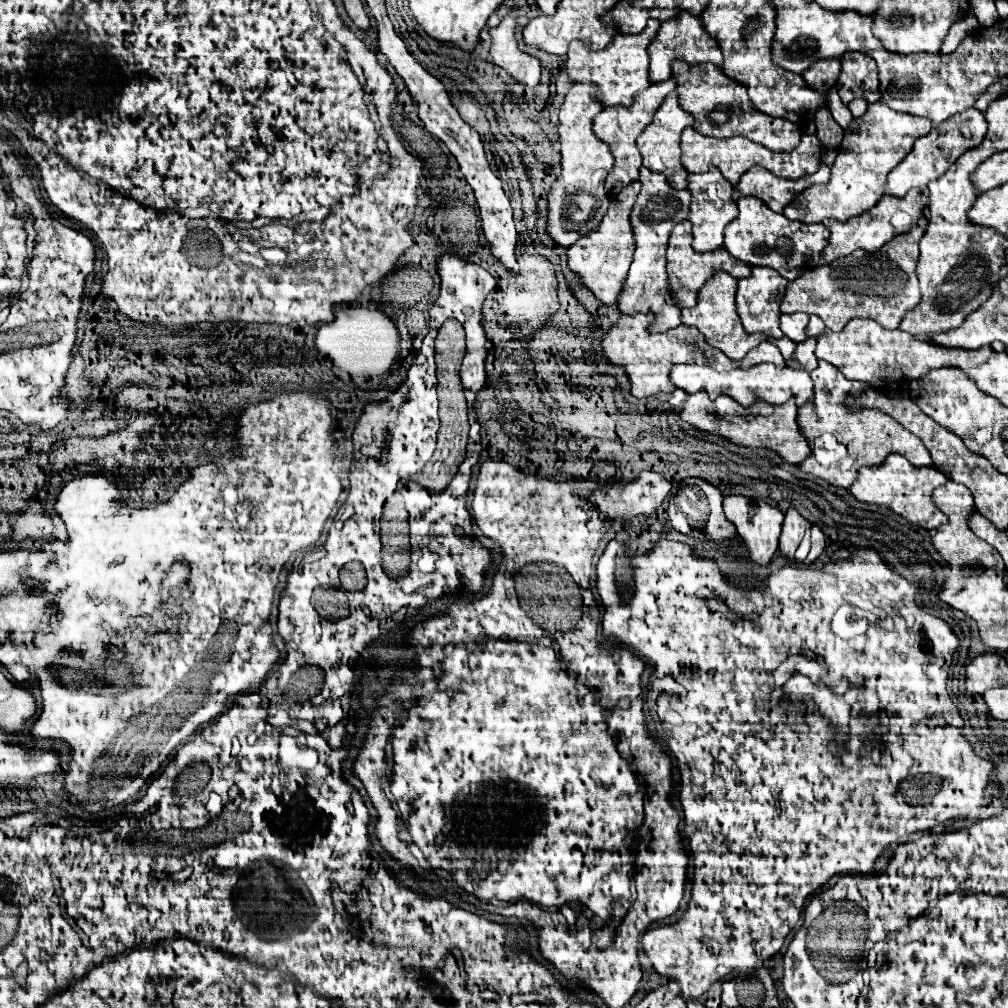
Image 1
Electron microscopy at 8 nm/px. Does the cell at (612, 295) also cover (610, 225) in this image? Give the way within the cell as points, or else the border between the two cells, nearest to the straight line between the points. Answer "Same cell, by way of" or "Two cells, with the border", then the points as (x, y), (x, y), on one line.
Same cell, by way of (598, 277)

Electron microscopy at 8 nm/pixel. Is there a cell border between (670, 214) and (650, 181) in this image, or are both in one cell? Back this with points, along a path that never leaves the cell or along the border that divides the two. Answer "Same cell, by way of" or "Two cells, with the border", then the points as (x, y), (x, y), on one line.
Same cell, by way of (664, 194)

